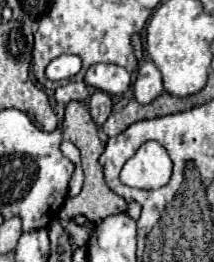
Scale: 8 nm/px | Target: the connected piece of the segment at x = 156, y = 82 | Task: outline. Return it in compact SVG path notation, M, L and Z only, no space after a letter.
M151 60L139 64L137 78L133 84L133 96L139 104L151 104L157 96L163 94L163 82L157 66Z

